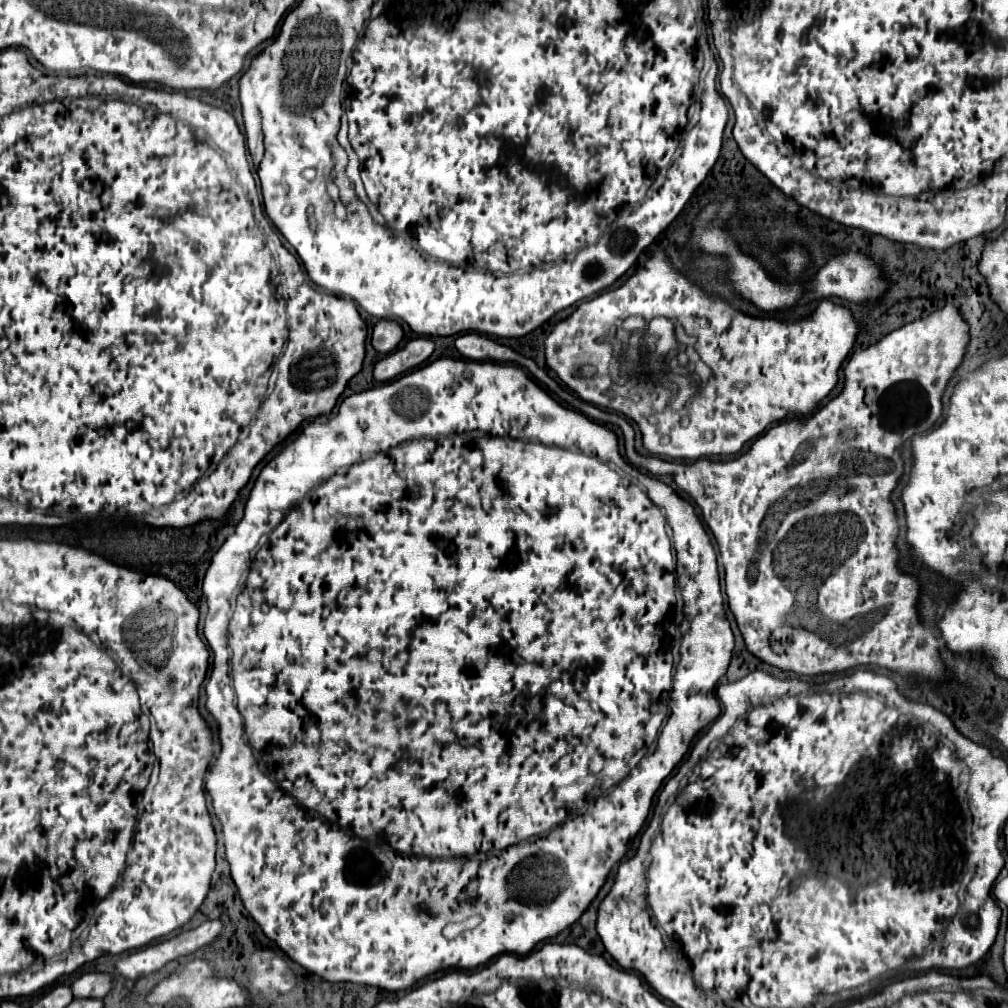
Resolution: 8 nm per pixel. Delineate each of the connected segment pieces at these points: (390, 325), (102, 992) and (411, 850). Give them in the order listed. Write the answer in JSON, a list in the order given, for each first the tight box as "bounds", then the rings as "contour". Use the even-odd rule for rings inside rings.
[{"bounds":[372,320,402,354],"contour":[[[394,320],[376,322],[374,332],[372,332],[372,346],[376,352],[388,354],[400,344],[400,340],[402,340],[402,328],[398,322]]]},{"bounds":[70,972,112,1000],"contour":[[[90,972],[90,974],[82,974],[80,978],[76,978],[70,988],[72,988],[74,1000],[84,1000],[84,998],[104,998],[110,986],[112,982],[108,974]]]},{"bounds":[202,358,734,992],"contour":[[[438,358],[438,360],[434,360],[434,362],[430,362],[430,364],[426,364],[426,366],[422,366],[422,368],[418,368],[418,370],[414,370],[414,372],[408,372],[408,374],[404,374],[404,376],[400,376],[400,378],[396,378],[396,380],[392,380],[392,382],[386,382],[386,384],[382,384],[382,386],[380,386],[380,388],[370,388],[370,390],[364,390],[364,392],[358,392],[358,394],[352,394],[352,396],[348,396],[348,398],[344,398],[344,400],[342,400],[342,404],[340,404],[340,408],[338,408],[338,412],[336,412],[336,414],[332,414],[332,416],[330,416],[330,418],[314,418],[314,420],[312,420],[312,422],[308,422],[308,424],[306,424],[306,426],[304,426],[304,428],[302,428],[302,430],[300,430],[300,434],[296,434],[296,436],[294,436],[294,440],[288,440],[288,442],[286,442],[286,444],[284,444],[284,446],[282,446],[282,450],[280,450],[280,452],[278,452],[278,454],[276,454],[276,456],[274,456],[274,458],[272,458],[272,460],[270,460],[270,462],[268,462],[268,464],[266,464],[266,466],[264,466],[264,470],[262,470],[262,472],[260,472],[260,476],[258,476],[258,480],[256,480],[256,484],[254,484],[254,488],[252,488],[252,492],[250,492],[250,498],[248,498],[248,502],[246,502],[246,508],[244,508],[244,518],[242,518],[242,520],[240,520],[240,522],[238,522],[238,526],[236,526],[236,530],[234,530],[234,534],[232,534],[232,536],[230,536],[230,538],[228,538],[228,540],[226,540],[226,542],[224,542],[224,544],[222,544],[222,546],[220,546],[220,550],[218,550],[218,552],[216,552],[216,554],[214,554],[214,558],[212,558],[212,562],[210,562],[210,566],[208,566],[208,570],[206,570],[206,576],[204,576],[204,584],[202,584],[202,594],[204,594],[204,598],[206,598],[206,602],[208,602],[208,614],[206,614],[206,622],[204,622],[204,636],[206,636],[206,640],[208,640],[208,644],[210,644],[210,648],[212,648],[212,652],[214,652],[214,664],[212,664],[212,672],[210,672],[210,680],[208,680],[208,684],[206,684],[206,710],[208,710],[208,714],[210,714],[210,716],[212,716],[212,718],[214,718],[214,720],[216,720],[216,724],[218,724],[218,738],[220,738],[220,754],[218,754],[218,758],[216,758],[216,762],[214,762],[214,764],[212,764],[212,766],[210,766],[210,772],[208,772],[208,778],[206,778],[206,790],[208,790],[208,794],[210,794],[210,798],[212,798],[212,806],[214,806],[214,812],[216,812],[216,818],[218,818],[218,820],[220,820],[220,824],[222,824],[222,834],[224,834],[224,846],[226,846],[226,860],[228,860],[228,864],[230,864],[230,872],[232,872],[232,880],[234,880],[234,884],[236,884],[236,888],[238,888],[238,894],[240,894],[240,898],[242,898],[242,902],[244,902],[244,906],[246,906],[246,910],[248,910],[248,912],[250,912],[250,914],[252,914],[252,918],[254,918],[254,920],[256,920],[256,922],[258,922],[258,924],[260,924],[260,928],[262,928],[262,932],[264,932],[264,934],[266,934],[266,936],[268,936],[268,938],[270,938],[270,940],[274,940],[274,942],[276,942],[276,944],[278,944],[278,946],[280,946],[280,948],[282,948],[282,950],[284,950],[284,952],[286,952],[286,954],[288,954],[288,956],[290,956],[290,958],[292,958],[292,960],[294,960],[294,962],[296,962],[296,964],[300,964],[300,966],[304,966],[304,968],[306,968],[306,970],[308,970],[308,972],[314,972],[314,974],[318,974],[318,976],[322,976],[322,978],[326,978],[326,980],[330,980],[330,982],[354,982],[354,984],[368,984],[368,986],[378,986],[378,988],[384,988],[384,990],[390,990],[390,992],[396,992],[396,990],[404,990],[404,988],[410,988],[410,986],[412,986],[412,984],[414,984],[414,982],[418,982],[418,980],[420,980],[420,978],[424,978],[424,976],[428,976],[428,974],[434,974],[434,972],[438,972],[438,970],[450,970],[450,968],[452,968],[452,970],[470,970],[470,968],[476,968],[476,966],[480,966],[480,964],[486,964],[486,962],[488,962],[488,960],[490,960],[490,958],[494,958],[494,956],[498,956],[498,954],[504,954],[504,952],[510,952],[510,954],[512,954],[512,952],[514,952],[514,954],[528,954],[528,952],[530,952],[530,950],[532,950],[532,948],[534,948],[534,946],[536,946],[536,944],[538,944],[538,942],[542,942],[542,940],[546,940],[546,938],[552,938],[552,936],[556,936],[556,934],[558,934],[558,932],[562,932],[562,930],[564,930],[564,928],[568,928],[568,926],[570,926],[570,924],[574,924],[574,922],[576,922],[576,920],[578,920],[578,918],[580,918],[580,916],[582,916],[582,912],[584,912],[584,910],[586,910],[586,908],[588,908],[588,904],[590,904],[590,902],[592,902],[592,900],[594,900],[594,898],[596,898],[596,894],[598,894],[598,890],[600,890],[600,886],[602,886],[602,884],[604,884],[604,880],[606,880],[606,876],[608,876],[608,874],[610,874],[610,870],[612,870],[612,866],[614,866],[614,864],[616,864],[616,862],[618,862],[618,860],[620,860],[620,858],[622,858],[622,856],[624,856],[624,854],[626,854],[626,850],[628,850],[628,844],[630,844],[630,842],[632,842],[632,840],[634,840],[634,836],[636,836],[636,834],[638,834],[638,832],[640,832],[640,828],[642,828],[642,826],[644,826],[644,820],[646,820],[646,816],[648,816],[648,812],[650,812],[650,806],[652,806],[652,798],[654,798],[654,794],[656,794],[656,790],[658,790],[658,788],[660,788],[660,786],[662,786],[662,782],[664,782],[664,778],[666,778],[666,776],[668,776],[668,774],[670,774],[670,772],[672,772],[672,770],[674,770],[674,766],[676,766],[676,764],[678,764],[678,762],[680,762],[680,760],[682,760],[682,758],[684,758],[684,754],[686,754],[686,752],[688,752],[688,748],[690,748],[690,742],[692,742],[692,738],[694,738],[694,736],[696,736],[696,734],[698,734],[698,732],[700,732],[700,730],[702,730],[702,728],[704,728],[704,726],[708,726],[708,724],[710,724],[710,722],[712,722],[712,720],[714,720],[714,718],[716,718],[716,716],[718,716],[718,714],[720,714],[720,704],[718,704],[718,700],[716,700],[716,684],[718,684],[718,680],[720,680],[720,678],[722,678],[722,676],[724,676],[724,672],[726,672],[726,668],[728,668],[728,664],[730,664],[730,661],[731,661],[731,658],[732,658],[732,651],[733,651],[733,649],[734,649],[734,635],[733,635],[733,632],[732,632],[732,628],[731,628],[731,626],[730,626],[730,622],[729,622],[729,621],[728,621],[728,620],[726,620],[726,612],[724,612],[724,598],[722,598],[722,592],[720,592],[720,576],[718,576],[718,566],[716,566],[716,552],[714,552],[714,548],[712,548],[712,542],[710,542],[710,538],[708,538],[708,534],[706,534],[706,530],[704,530],[704,528],[702,528],[702,522],[700,522],[700,520],[698,520],[698,516],[696,516],[696,512],[694,512],[694,508],[692,508],[692,506],[690,506],[690,504],[688,504],[688,502],[686,502],[686,500],[682,500],[682,498],[680,498],[680,496],[678,496],[678,494],[676,494],[676,492],[674,492],[674,490],[672,490],[672,488],[670,488],[670,486],[666,486],[666,484],[662,484],[662,482],[660,482],[660,480],[656,480],[656,478],[655,478],[655,477],[653,477],[653,476],[651,476],[651,475],[649,475],[649,474],[645,474],[645,473],[643,473],[643,472],[641,472],[641,471],[640,471],[640,470],[638,470],[638,468],[636,468],[636,467],[635,467],[635,466],[633,466],[633,465],[632,465],[632,464],[630,464],[630,463],[629,463],[629,462],[627,462],[627,461],[626,461],[626,460],[625,460],[625,458],[622,458],[622,456],[621,456],[621,455],[620,455],[620,450],[618,450],[618,438],[616,438],[616,434],[614,434],[614,432],[612,432],[612,430],[608,430],[608,428],[606,428],[606,426],[600,426],[600,424],[596,424],[596,422],[592,422],[592,420],[588,420],[588,418],[586,418],[586,416],[584,416],[584,414],[580,414],[580,412],[576,412],[576,410],[570,410],[570,408],[564,408],[564,406],[562,406],[562,404],[560,404],[560,402],[556,402],[556,400],[554,400],[554,398],[552,398],[552,396],[550,396],[550,394],[546,394],[546,392],[544,392],[544,388],[540,388],[540,386],[538,386],[538,384],[536,384],[536,382],[534,382],[534,380],[532,380],[532,378],[528,378],[528,376],[526,376],[526,372],[524,372],[524,370],[520,370],[520,368],[516,368],[516,366],[508,366],[508,364],[496,364],[496,362],[472,362],[472,360],[454,360],[454,358]],[[674,552],[676,552],[676,558],[678,558],[678,572],[684,572],[684,574],[680,574],[680,576],[678,576],[678,582],[677,582],[677,574],[676,574],[676,558],[675,558],[675,554],[674,554]],[[228,632],[230,632],[230,648],[232,648],[232,678],[231,678],[231,666],[230,666],[230,658],[231,658],[231,653],[230,653],[230,650],[229,650],[229,648],[228,648]],[[654,740],[655,740],[655,741],[657,741],[657,740],[658,740],[658,748],[656,748],[656,752],[654,752],[654,754],[652,754],[652,756],[648,756],[648,758],[644,758],[644,760],[642,760],[642,756],[644,756],[644,754],[646,754],[646,752],[648,752],[648,748],[650,748],[650,744],[652,744],[652,742],[655,742],[655,741],[654,741]],[[252,748],[254,748],[254,750],[256,750],[256,752],[258,752],[258,754],[260,754],[260,758],[262,758],[262,760],[264,760],[264,762],[266,762],[266,764],[268,764],[268,772],[270,772],[270,776],[272,776],[272,778],[274,778],[274,780],[276,780],[276,784],[278,784],[278,786],[280,786],[280,788],[282,788],[282,790],[284,790],[284,792],[286,792],[286,794],[290,794],[290,796],[292,796],[292,798],[296,798],[296,800],[290,800],[290,798],[286,798],[286,796],[284,796],[284,794],[282,794],[282,792],[280,792],[280,788],[278,788],[278,786],[276,786],[276,784],[274,784],[274,782],[272,782],[272,780],[270,780],[270,778],[266,778],[266,774],[264,774],[264,772],[262,772],[262,770],[260,770],[260,768],[258,768],[258,762],[256,762],[256,758],[254,758],[254,754],[252,754]],[[480,852],[482,852],[482,854],[486,854],[486,856],[488,856],[488,858],[486,858],[486,860],[476,860],[476,858],[470,858],[470,856],[476,856],[476,854],[480,854]],[[532,858],[534,858],[534,866],[530,866],[530,868],[526,868],[526,866],[524,866],[524,864],[526,864],[526,862],[528,862],[528,860],[532,860]],[[472,878],[476,878],[476,880],[478,880],[478,888],[476,888],[476,890],[474,890],[474,892],[468,892],[468,886],[470,886],[470,882],[472,882]],[[472,916],[480,916],[480,918],[482,918],[482,922],[480,922],[480,924],[478,924],[478,926],[476,926],[476,928],[474,928],[474,930],[464,930],[464,932],[462,932],[462,934],[460,934],[460,936],[456,936],[456,938],[444,938],[444,934],[442,934],[442,930],[444,930],[444,926],[446,926],[446,924],[450,924],[450,922],[464,922],[464,920],[468,920],[468,918],[472,918]]]}]

